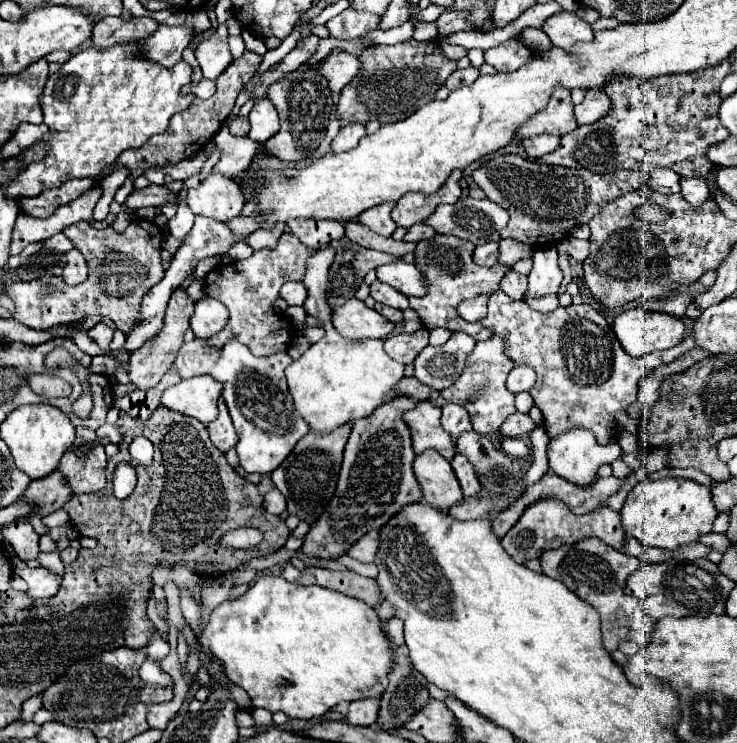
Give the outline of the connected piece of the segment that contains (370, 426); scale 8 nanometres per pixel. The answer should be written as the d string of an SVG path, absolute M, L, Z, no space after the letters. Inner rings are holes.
M395 398L353 424L333 500L323 516L317 518L317 524L307 532L301 548L305 556L335 560L347 554L349 544L357 542L365 532L383 528L401 508L423 500L419 482L413 474L415 452L411 448L411 434L403 422L403 414L413 406L415 402L409 398Z

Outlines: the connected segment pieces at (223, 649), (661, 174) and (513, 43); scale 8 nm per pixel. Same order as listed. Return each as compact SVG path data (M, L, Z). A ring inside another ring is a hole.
M261 576L257 578L245 596L233 600L233 602L223 602L221 606L217 606L209 618L209 624L205 626L205 648L211 648L215 658L221 660L221 664L225 666L227 676L231 678L231 682L235 682L237 686L241 686L253 700L255 706L265 708L269 712L285 712L289 718L301 718L301 720L311 720L311 718L319 718L323 716L327 710L331 710L333 706L337 706L339 702L353 702L359 698L369 698L369 696L381 696L389 684L387 676L393 670L393 646L387 638L387 634L383 632L383 622L377 616L377 612L363 604L357 598L349 598L345 594L337 594L333 590L325 590L321 586L297 586L293 582L283 580L281 576Z
M655 168L651 172L651 182L649 184L659 194L677 194L681 190L679 180L681 178L673 170L669 170L669 168Z
M517 36L507 40L505 44L499 44L497 48L491 48L485 52L485 62L491 64L497 72L513 72L521 68L527 60L531 60L533 52L525 48Z

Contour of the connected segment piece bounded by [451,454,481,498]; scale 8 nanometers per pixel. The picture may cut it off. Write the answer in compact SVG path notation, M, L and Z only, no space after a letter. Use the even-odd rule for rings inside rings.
M455 454L455 458L453 458L451 464L453 464L453 470L455 470L457 480L459 480L459 484L461 484L463 496L465 496L465 498L477 496L477 494L481 492L481 486L479 486L479 480L477 480L475 470L473 470L473 466L469 464L469 460L465 460L465 456L461 456L461 454Z

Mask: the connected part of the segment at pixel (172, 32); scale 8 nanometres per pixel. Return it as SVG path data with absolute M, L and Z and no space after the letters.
M159 26L153 36L139 40L139 54L147 60L153 60L165 68L173 68L179 56L191 42L193 30L187 26Z

